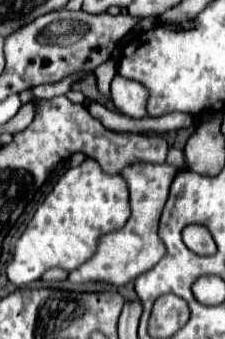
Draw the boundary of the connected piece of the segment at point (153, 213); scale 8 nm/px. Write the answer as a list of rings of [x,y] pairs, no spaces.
[[[136,160],[122,168],[120,176],[126,180],[130,194],[132,194],[130,196],[132,216],[126,222],[126,228],[118,230],[116,234],[106,234],[106,238],[102,238],[102,242],[98,244],[98,250],[90,262],[82,264],[78,270],[72,270],[68,274],[70,282],[78,282],[78,284],[106,282],[106,284],[122,286],[122,284],[134,280],[138,274],[146,272],[150,266],[154,266],[162,258],[162,242],[158,242],[156,230],[158,230],[162,210],[168,199],[168,190],[170,190],[170,184],[172,184],[176,172],[178,172],[178,168],[168,162],[154,164],[154,162]]]

